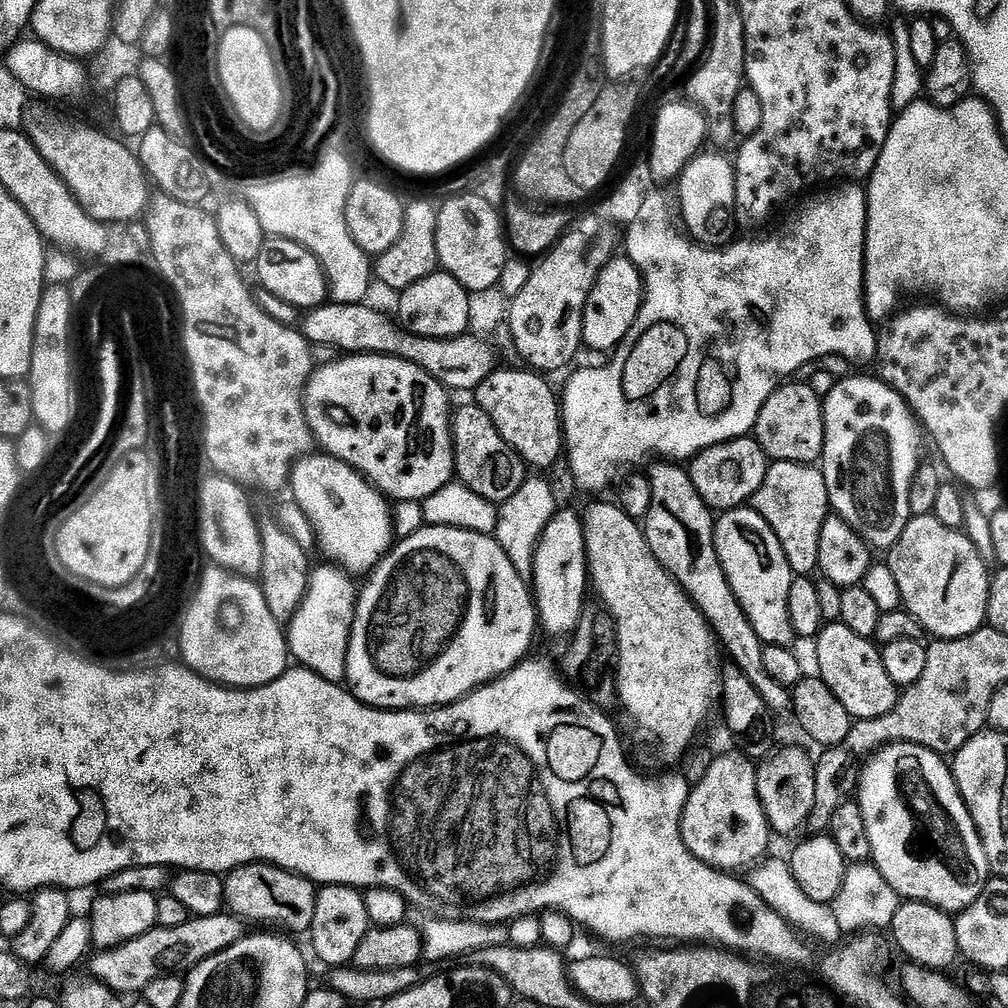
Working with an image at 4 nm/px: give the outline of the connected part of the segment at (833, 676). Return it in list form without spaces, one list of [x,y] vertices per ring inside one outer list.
[[[828,622],[820,629],[820,635],[815,637],[814,644],[816,644],[817,668],[815,671],[820,679],[826,682],[826,686],[830,686],[830,690],[834,690],[834,698],[838,698],[838,702],[842,702],[842,706],[846,706],[853,721],[882,718],[883,715],[890,714],[896,704],[900,702],[902,692],[890,678],[890,674],[886,674],[883,651],[869,637],[854,634],[854,630],[850,630],[850,626],[845,624]]]

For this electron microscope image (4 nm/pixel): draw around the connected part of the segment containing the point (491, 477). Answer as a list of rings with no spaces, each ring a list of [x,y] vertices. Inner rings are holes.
[[[468,402],[455,409],[452,416],[452,435],[456,454],[455,475],[459,483],[465,484],[474,494],[482,494],[494,505],[502,505],[523,486],[526,479],[526,465],[512,447],[498,434],[490,414],[482,410],[475,402]]]

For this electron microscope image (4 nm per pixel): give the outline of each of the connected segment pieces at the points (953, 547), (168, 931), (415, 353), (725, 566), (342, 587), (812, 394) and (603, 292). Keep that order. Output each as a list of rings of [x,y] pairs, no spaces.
[[[936,515],[913,516],[906,530],[902,530],[902,538],[887,553],[886,563],[894,570],[894,578],[898,581],[900,603],[915,620],[922,625],[925,633],[941,640],[960,639],[974,634],[985,627],[988,618],[988,582],[990,568],[972,541],[963,531],[946,526]]]
[[[221,914],[189,918],[182,926],[173,928],[151,928],[146,934],[127,940],[125,944],[119,944],[116,948],[97,951],[97,956],[91,957],[93,960],[90,972],[117,994],[140,994],[154,978],[169,974],[187,974],[206,958],[234,946],[244,939],[244,927],[246,924],[241,917]]]
[[[325,302],[319,308],[311,309],[302,325],[304,337],[309,344],[319,346],[325,344],[328,348],[341,348],[344,354],[375,354],[377,356],[397,356],[400,360],[408,360],[411,364],[417,364],[422,370],[426,370],[439,384],[444,385],[449,390],[457,388],[460,392],[471,393],[478,385],[484,381],[488,375],[497,367],[496,352],[488,345],[487,339],[465,334],[463,336],[453,336],[451,340],[435,340],[425,336],[415,336],[413,332],[404,329],[391,315],[380,320],[384,312],[379,307],[368,308],[367,303],[363,304],[337,304],[335,302]]]
[[[741,506],[723,513],[724,516],[715,521],[716,525],[716,549],[718,558],[722,562],[722,570],[730,582],[730,590],[734,598],[742,606],[750,626],[754,626],[754,634],[758,634],[761,644],[767,646],[789,647],[797,639],[797,634],[792,629],[790,622],[790,586],[794,579],[794,573],[786,554],[782,550],[782,542],[774,534],[774,530],[763,520],[751,506]]]
[[[328,567],[332,568],[311,569],[308,592],[287,625],[286,639],[291,659],[300,663],[297,665],[326,678],[331,684],[343,685],[348,674],[348,643],[358,620],[358,592],[352,589],[348,581],[351,579],[339,567]]]
[[[784,382],[762,406],[756,419],[754,439],[773,461],[815,465],[821,459],[824,444],[823,403],[811,383]]]
[[[613,258],[608,265],[598,274],[594,286],[590,290],[590,298],[586,298],[586,310],[584,311],[584,344],[591,351],[611,353],[611,348],[616,348],[628,336],[628,331],[636,328],[636,320],[640,317],[640,306],[644,302],[644,281],[640,272],[632,261],[627,258]]]

